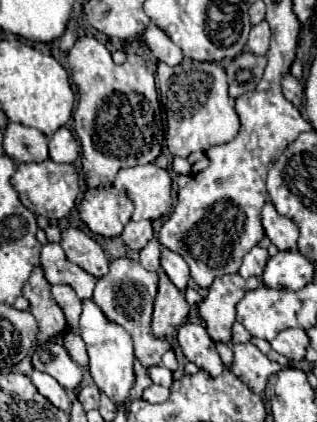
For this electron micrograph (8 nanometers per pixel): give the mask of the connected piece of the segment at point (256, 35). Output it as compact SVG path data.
M263 20L261 24L257 24L257 26L251 28L247 46L249 46L249 50L251 50L253 54L267 54L267 50L269 50L269 40L271 40L271 30L269 30L267 20Z

